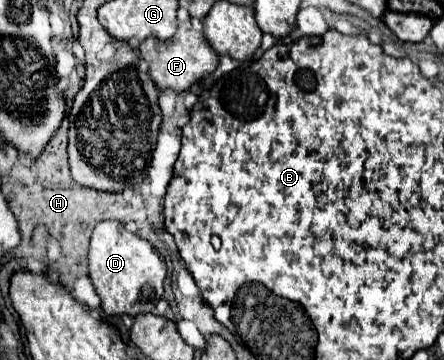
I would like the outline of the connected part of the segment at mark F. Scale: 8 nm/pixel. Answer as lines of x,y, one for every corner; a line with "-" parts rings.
189,21
179,23
179,29
177,29
175,37
169,39
167,43
159,43
157,39
145,39
141,43
139,51
141,51
141,57
149,65
151,79
157,83
157,87
161,91
165,91
165,89
171,89
173,93
189,91
195,83
209,77
219,65
219,55
211,49
205,35
195,31

